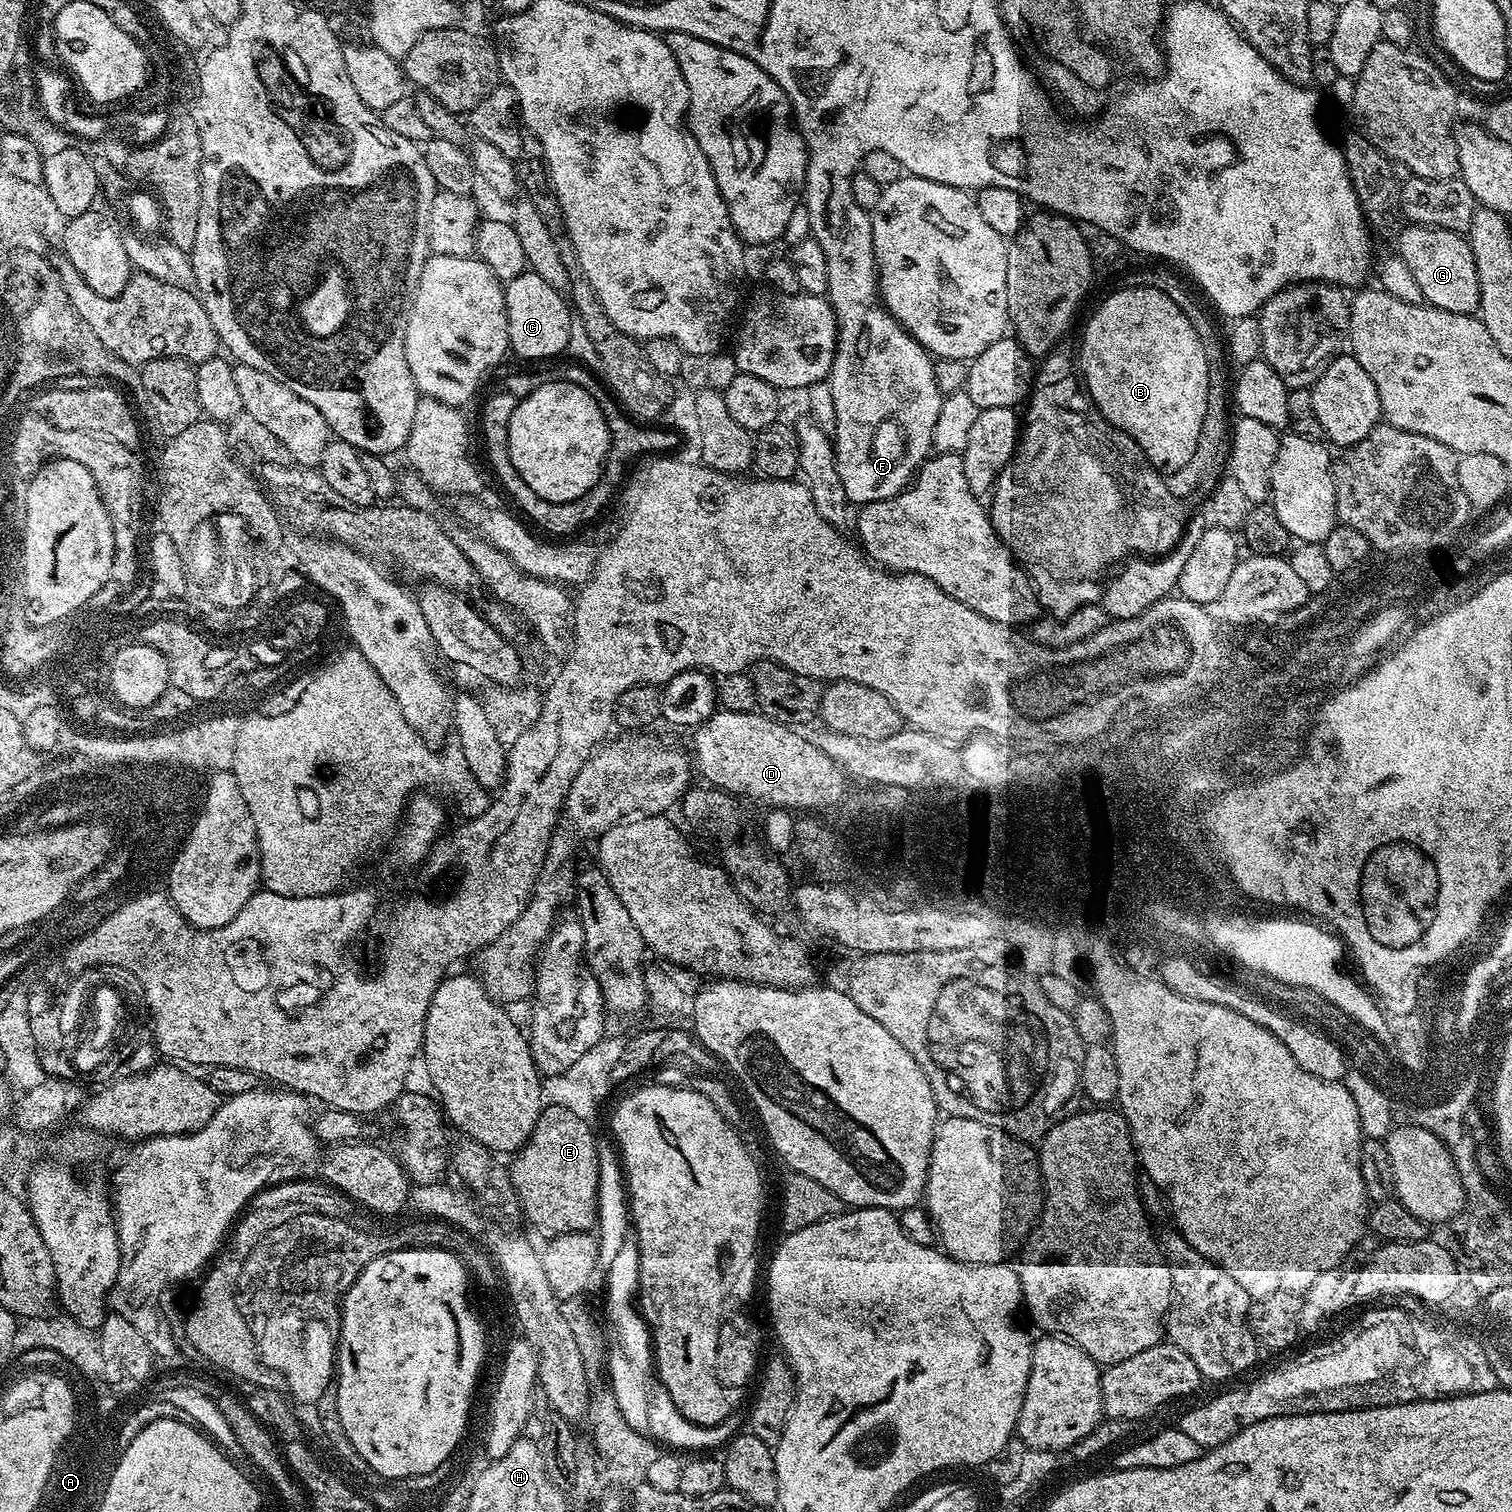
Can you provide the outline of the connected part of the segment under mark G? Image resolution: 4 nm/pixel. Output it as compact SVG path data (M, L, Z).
M1421 224L1401 227L1398 255L1410 268L1425 301L1433 308L1471 316L1480 311L1480 283L1472 246L1461 233L1427 228Z

